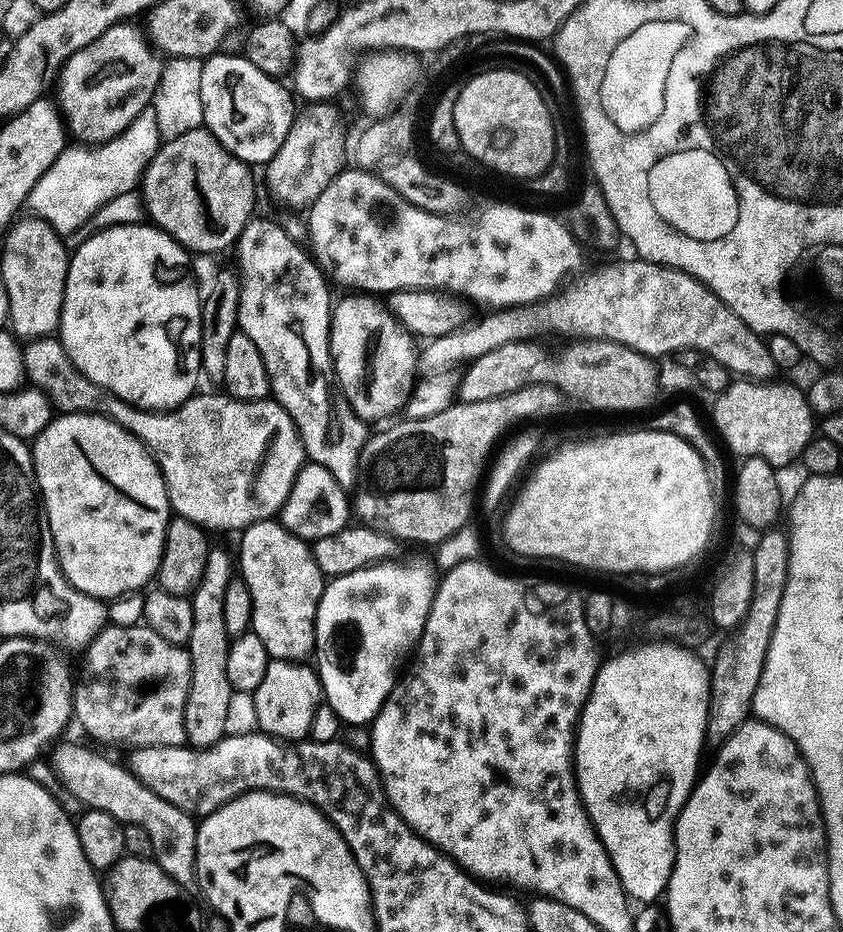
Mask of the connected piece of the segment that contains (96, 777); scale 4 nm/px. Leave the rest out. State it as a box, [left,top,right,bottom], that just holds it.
[50,744,197,890]

